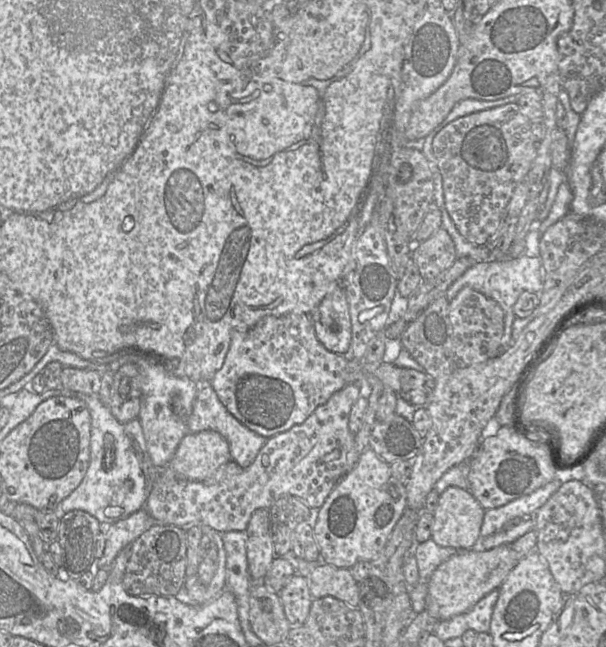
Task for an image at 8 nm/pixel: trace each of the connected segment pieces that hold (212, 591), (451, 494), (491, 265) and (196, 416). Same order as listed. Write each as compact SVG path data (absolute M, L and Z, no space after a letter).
M226 550L218 552L218 568L208 585L199 581L198 575L185 580L176 597L186 604L204 604L216 598L226 589Z
M448 487L433 513L431 538L442 547L472 548L480 536L484 514L470 491Z
M521 255L515 259L480 262L469 268L446 291L445 297L451 301L461 289L470 287L496 301L504 312L504 333L497 356L504 353L512 344L512 325L516 318L513 307L524 291L540 293L544 286L544 268L540 257Z
M200 383L193 408L186 421L188 430L193 433L213 430L220 433L228 442L231 461L242 468L248 467L256 458L267 438L261 436L241 424L219 400L210 383Z

